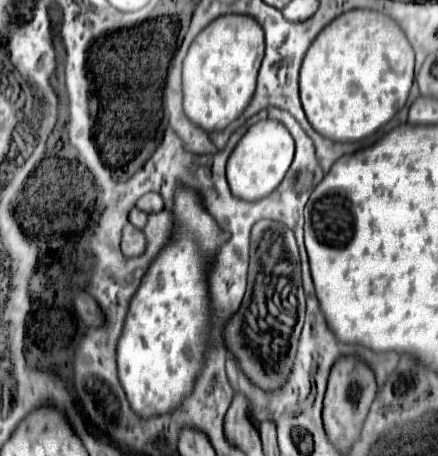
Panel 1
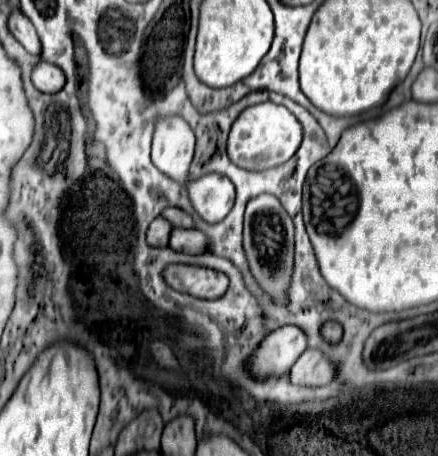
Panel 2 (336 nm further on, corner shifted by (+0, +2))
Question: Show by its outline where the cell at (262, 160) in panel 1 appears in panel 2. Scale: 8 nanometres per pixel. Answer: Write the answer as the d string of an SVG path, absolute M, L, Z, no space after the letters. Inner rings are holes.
M261 102L245 108L233 122L227 152L231 162L245 170L267 170L287 162L297 152L301 140L303 140L303 126L285 106L273 102Z

